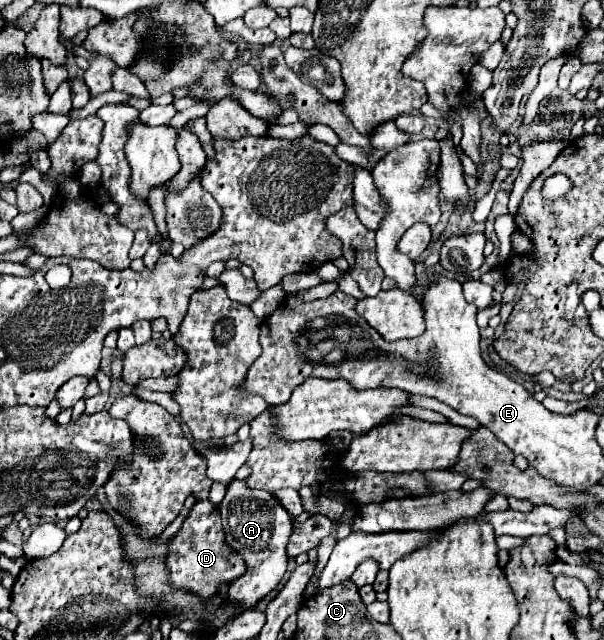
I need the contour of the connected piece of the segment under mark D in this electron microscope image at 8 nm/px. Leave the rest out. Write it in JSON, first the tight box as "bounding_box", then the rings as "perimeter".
{"bounding_box":[168,501,244,599],"perimeter":[[[196,501],[190,515],[186,517],[182,529],[168,545],[168,571],[172,573],[172,583],[180,589],[188,589],[202,599],[216,595],[222,581],[234,581],[244,573],[244,561],[224,543],[224,531],[220,523],[218,507],[210,501]]]}

